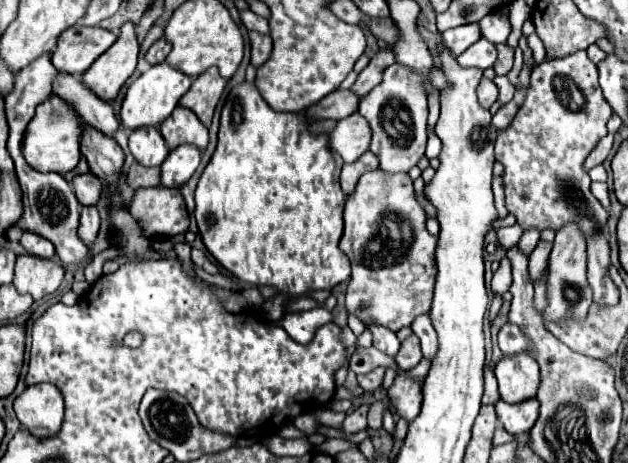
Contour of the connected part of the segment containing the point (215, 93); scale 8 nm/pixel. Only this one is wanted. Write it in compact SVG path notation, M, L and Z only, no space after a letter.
M209 68L197 80L193 82L191 90L181 98L181 106L193 110L197 118L203 122L203 126L211 126L211 118L215 112L215 106L227 86L227 80L219 74L219 68Z

